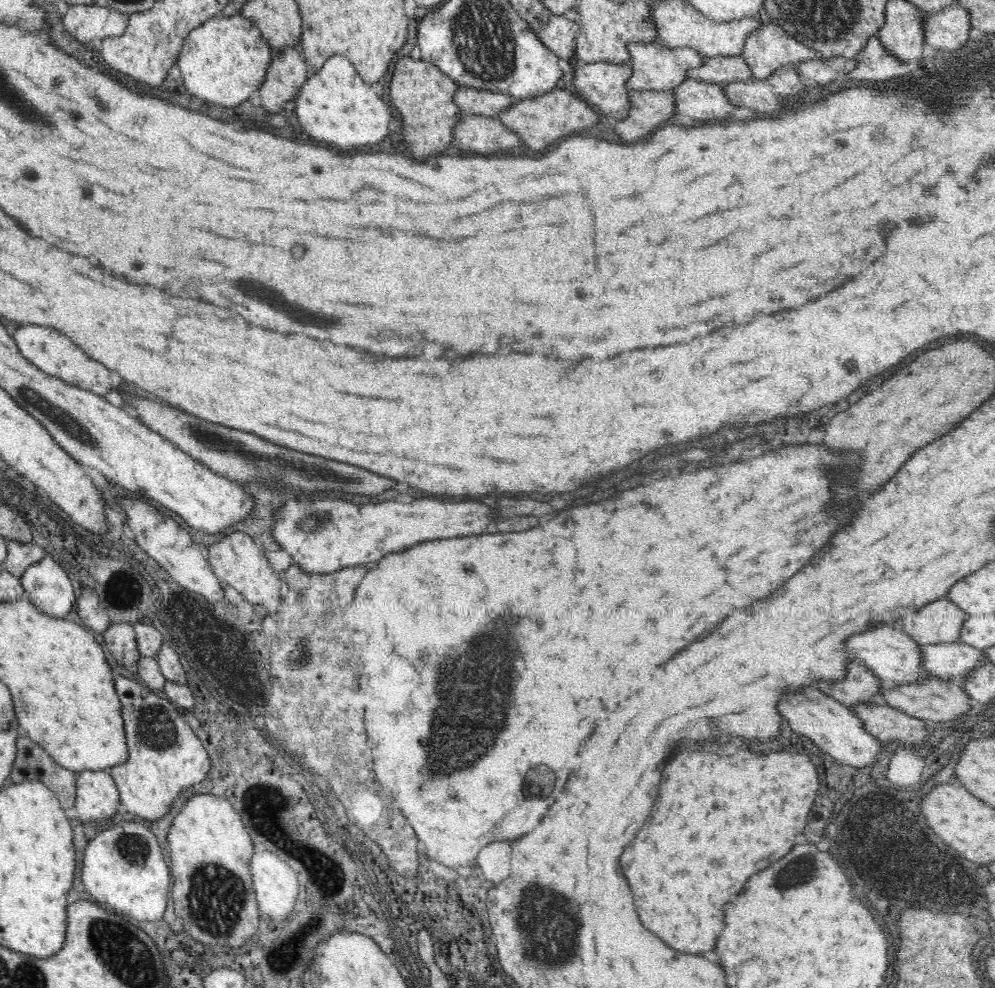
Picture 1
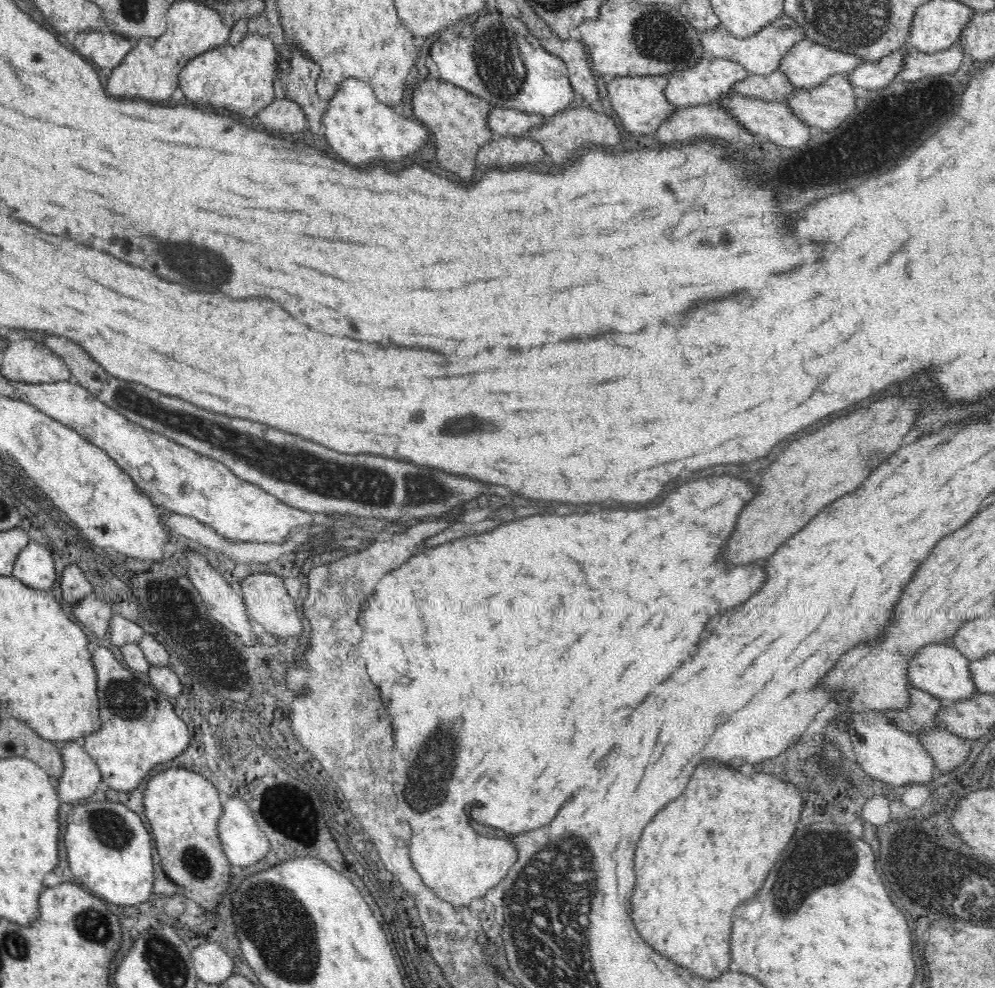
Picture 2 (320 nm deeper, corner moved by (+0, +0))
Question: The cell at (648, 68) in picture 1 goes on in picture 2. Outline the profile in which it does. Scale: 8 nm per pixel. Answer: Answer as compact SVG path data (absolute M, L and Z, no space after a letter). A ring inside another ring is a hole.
M709 54L699 60L699 63L687 71L672 71L668 74L668 84L665 95L670 104L676 107L695 107L710 103L720 104L724 99L734 94L733 86L749 77L750 73L737 62Z

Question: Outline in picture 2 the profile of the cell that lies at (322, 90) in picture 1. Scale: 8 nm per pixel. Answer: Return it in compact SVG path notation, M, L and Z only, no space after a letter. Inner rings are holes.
M343 80L327 104L323 133L334 152L352 164L404 162L432 139L424 124L398 115L394 108L382 104L372 87L362 80Z

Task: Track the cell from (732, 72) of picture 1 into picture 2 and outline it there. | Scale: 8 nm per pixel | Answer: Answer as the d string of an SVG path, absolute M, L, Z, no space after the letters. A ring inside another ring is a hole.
M780 70L771 75L750 74L747 79L736 83L733 90L750 99L758 99L769 103L786 103L792 93L799 89L790 82L790 79Z

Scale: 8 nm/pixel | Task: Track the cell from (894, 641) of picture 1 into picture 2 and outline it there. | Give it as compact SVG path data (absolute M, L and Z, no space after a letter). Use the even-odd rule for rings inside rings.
M926 646L918 651L916 658L908 667L909 682L920 690L930 693L942 702L970 700L978 696L978 688L973 679L970 664L972 662L953 646Z

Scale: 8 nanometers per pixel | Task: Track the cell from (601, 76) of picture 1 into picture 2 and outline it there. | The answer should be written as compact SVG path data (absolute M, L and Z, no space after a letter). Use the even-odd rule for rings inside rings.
M667 76L616 77L607 80L608 94L616 116L628 132L640 134L640 140L645 135L654 135L657 128L675 113L676 106L670 104L665 95L668 81Z

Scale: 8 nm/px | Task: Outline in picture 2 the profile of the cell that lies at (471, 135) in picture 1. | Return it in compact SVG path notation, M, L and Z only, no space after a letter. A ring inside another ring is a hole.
M528 137L496 138L477 152L477 161L484 166L512 166L528 162L546 162L544 145Z

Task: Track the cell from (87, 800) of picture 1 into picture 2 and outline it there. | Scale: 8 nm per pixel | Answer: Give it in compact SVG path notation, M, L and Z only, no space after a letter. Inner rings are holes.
M79 740L58 742L57 748L63 764L56 788L59 801L77 804L96 792L98 782L103 780L99 766Z

